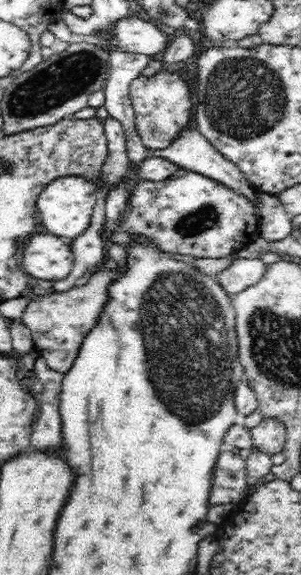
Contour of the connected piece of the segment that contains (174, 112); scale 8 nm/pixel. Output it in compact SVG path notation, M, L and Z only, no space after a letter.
M172 68L152 77L140 75L133 79L129 98L134 108L137 134L148 149L166 149L184 126L192 124L189 121L193 108L192 93L188 84L177 73L172 73Z

